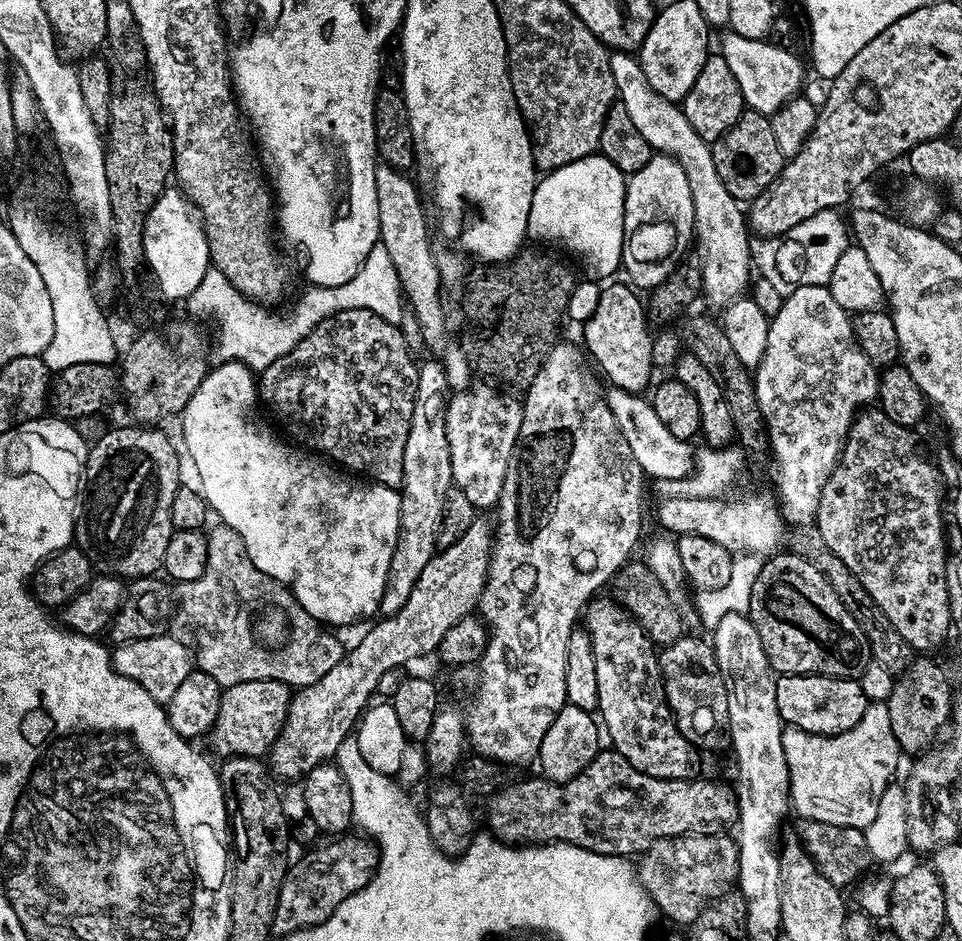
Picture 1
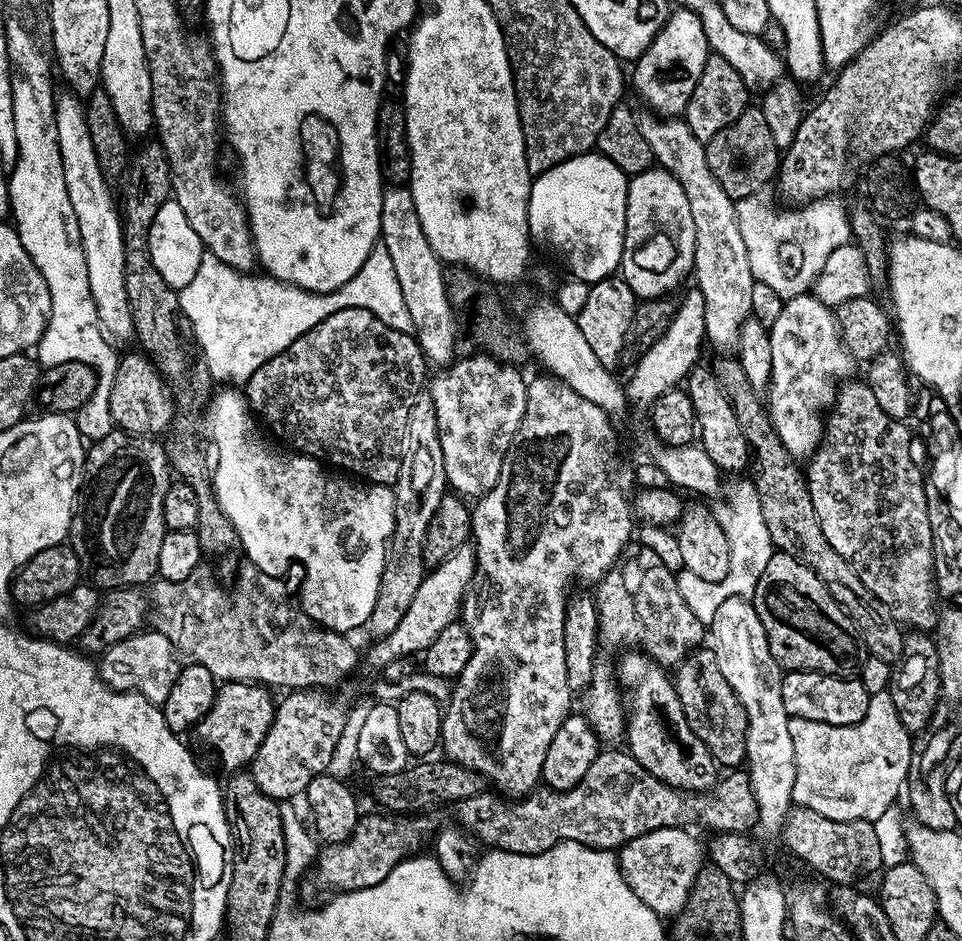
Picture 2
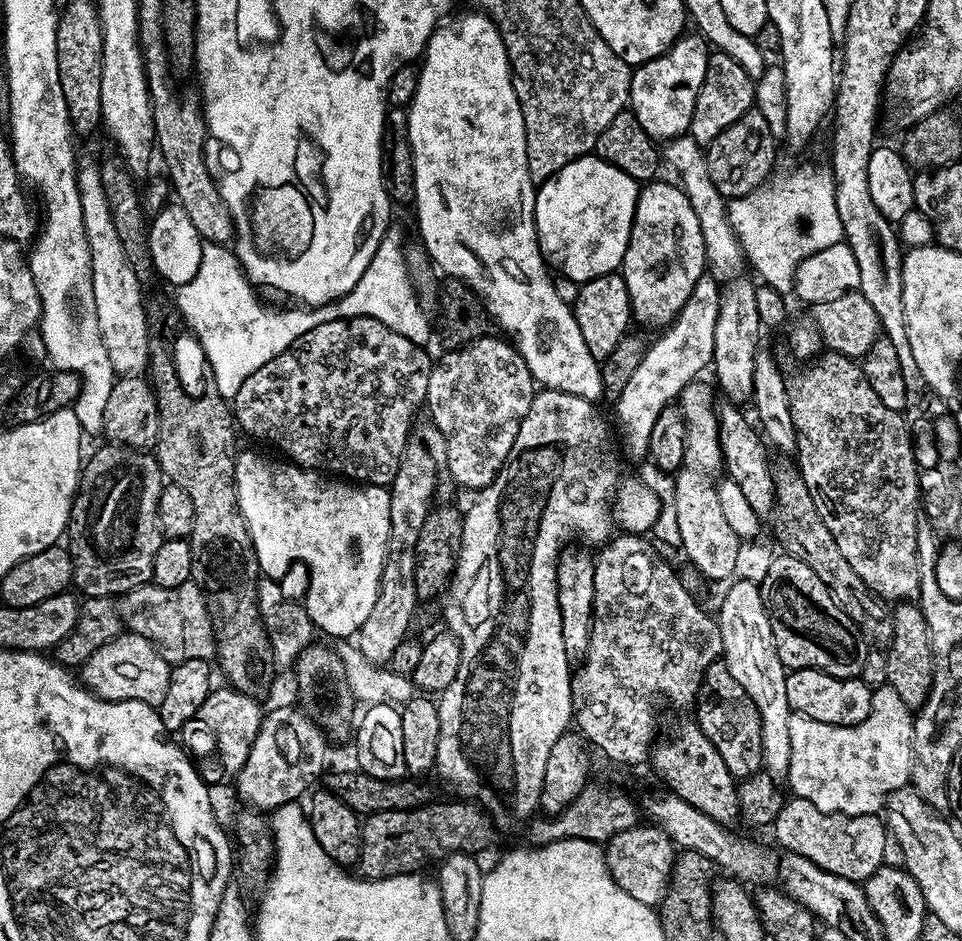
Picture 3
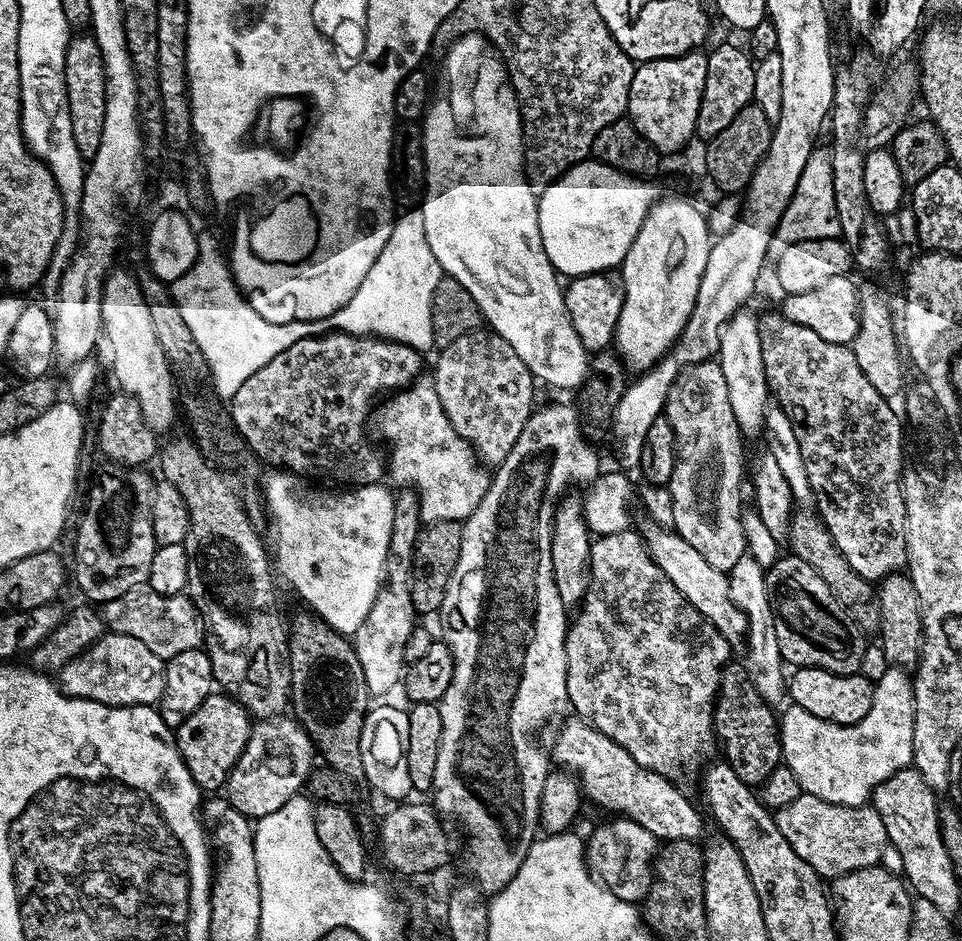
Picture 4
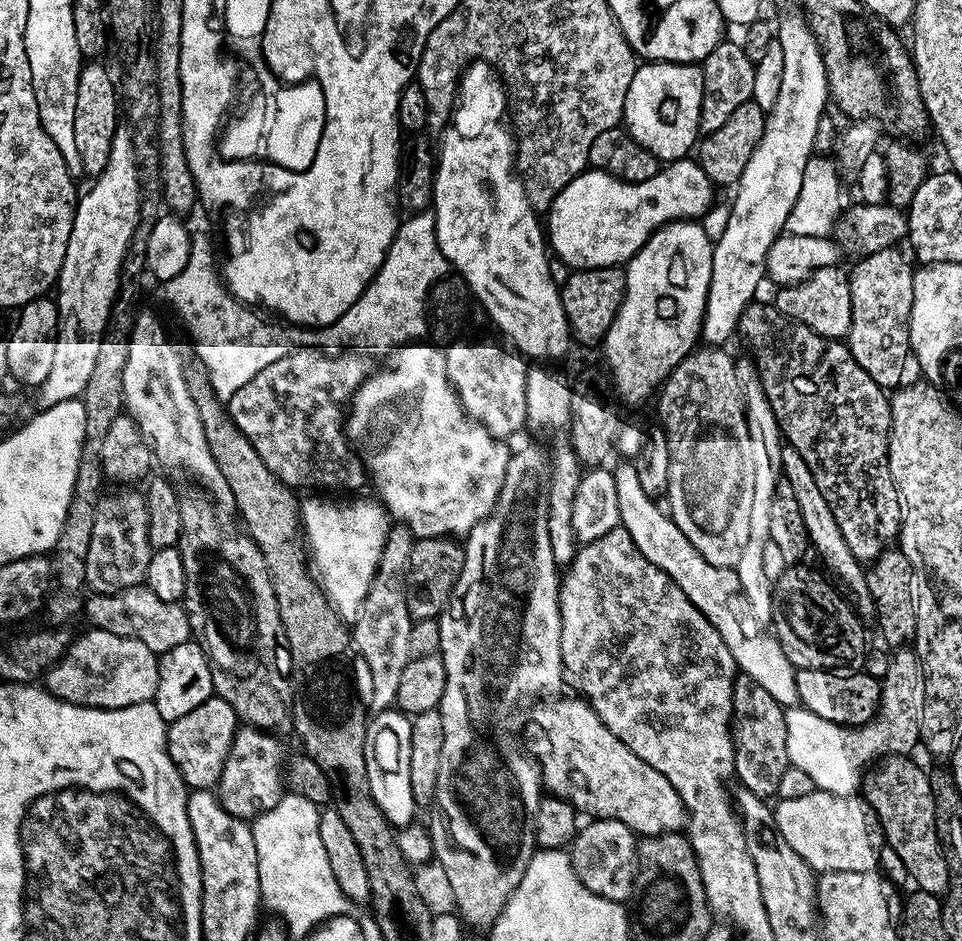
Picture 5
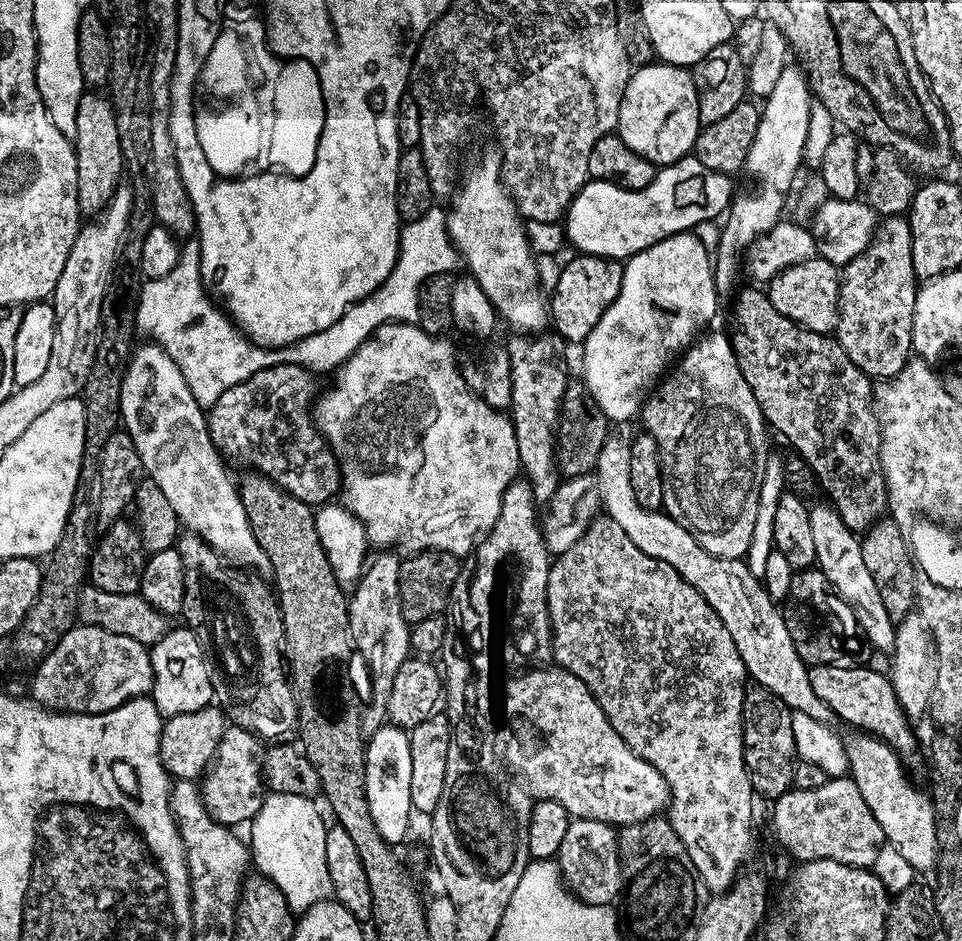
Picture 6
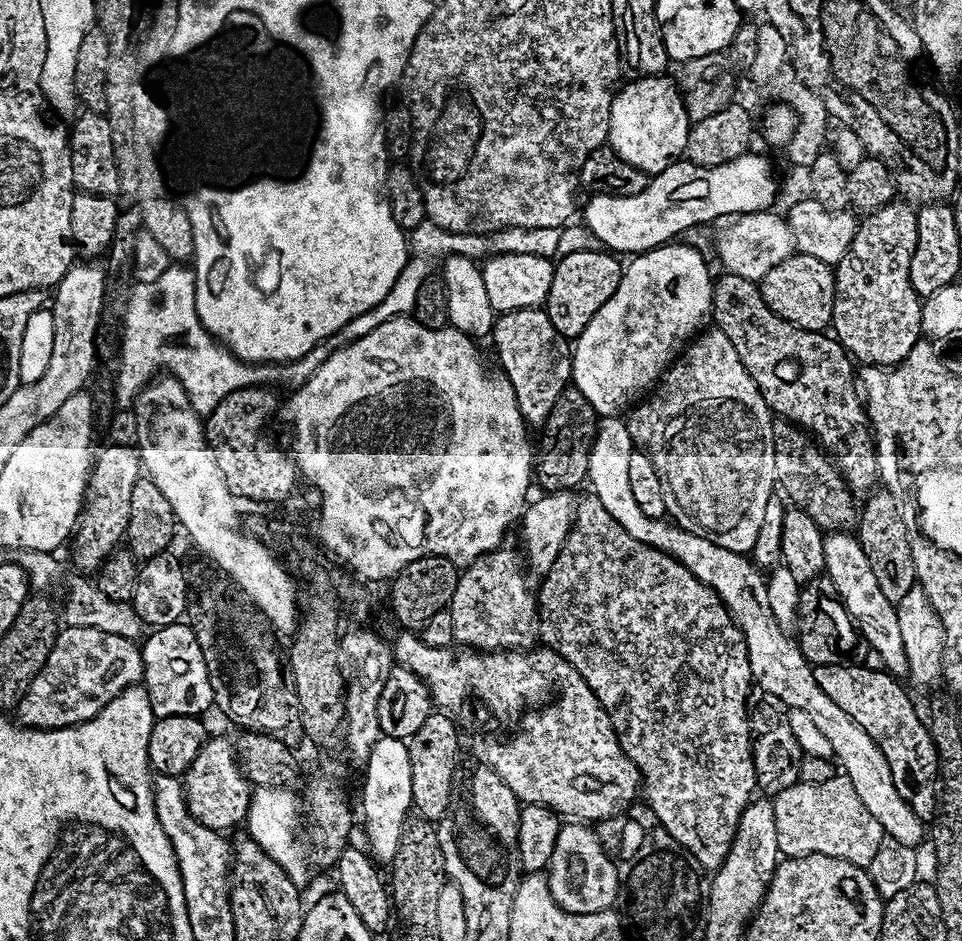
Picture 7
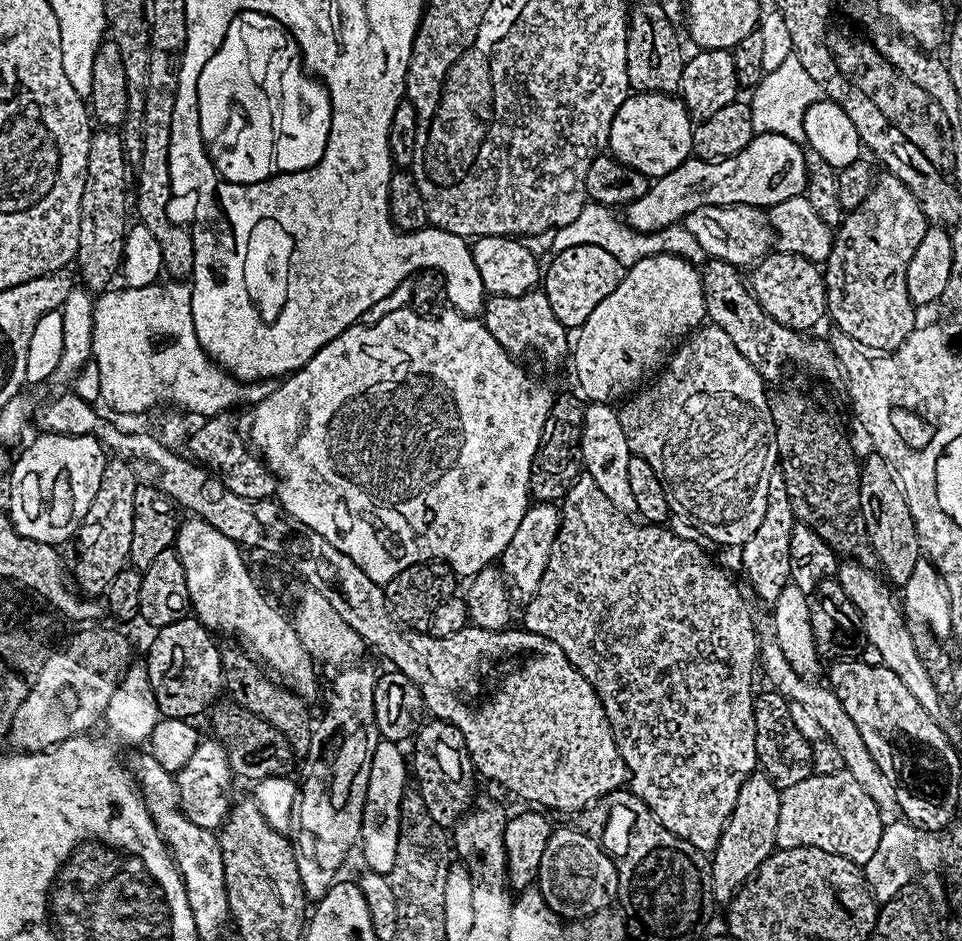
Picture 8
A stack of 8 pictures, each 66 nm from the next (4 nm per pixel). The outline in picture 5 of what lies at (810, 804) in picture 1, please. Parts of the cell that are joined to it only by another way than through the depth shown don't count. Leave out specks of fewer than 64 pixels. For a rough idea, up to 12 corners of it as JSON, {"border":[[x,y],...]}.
{"border":[[888,661],[864,748],[843,724],[788,706],[789,765],[822,792],[854,796],[856,763],[920,744],[924,674]]}

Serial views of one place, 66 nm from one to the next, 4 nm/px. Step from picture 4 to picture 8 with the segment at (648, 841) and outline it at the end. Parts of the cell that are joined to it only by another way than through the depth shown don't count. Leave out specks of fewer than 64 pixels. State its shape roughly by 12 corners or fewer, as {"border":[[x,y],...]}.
{"border":[[557,827],[538,890],[583,922],[616,900],[616,867],[584,832]]}

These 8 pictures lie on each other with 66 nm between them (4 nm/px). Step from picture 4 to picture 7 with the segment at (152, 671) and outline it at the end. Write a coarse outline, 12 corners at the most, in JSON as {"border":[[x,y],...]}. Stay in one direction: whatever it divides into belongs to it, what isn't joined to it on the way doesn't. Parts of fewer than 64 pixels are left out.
{"border":[[64,626],[14,712],[25,728],[95,718],[139,685],[137,641]]}

